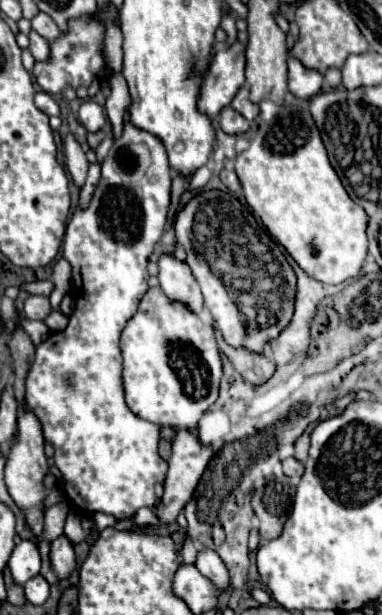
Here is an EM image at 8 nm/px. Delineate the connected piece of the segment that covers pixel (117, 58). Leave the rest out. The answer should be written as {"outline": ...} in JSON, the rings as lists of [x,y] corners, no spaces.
{"outline":[[[110,24],[106,32],[106,58],[114,74],[122,70],[122,32],[118,26]]]}

